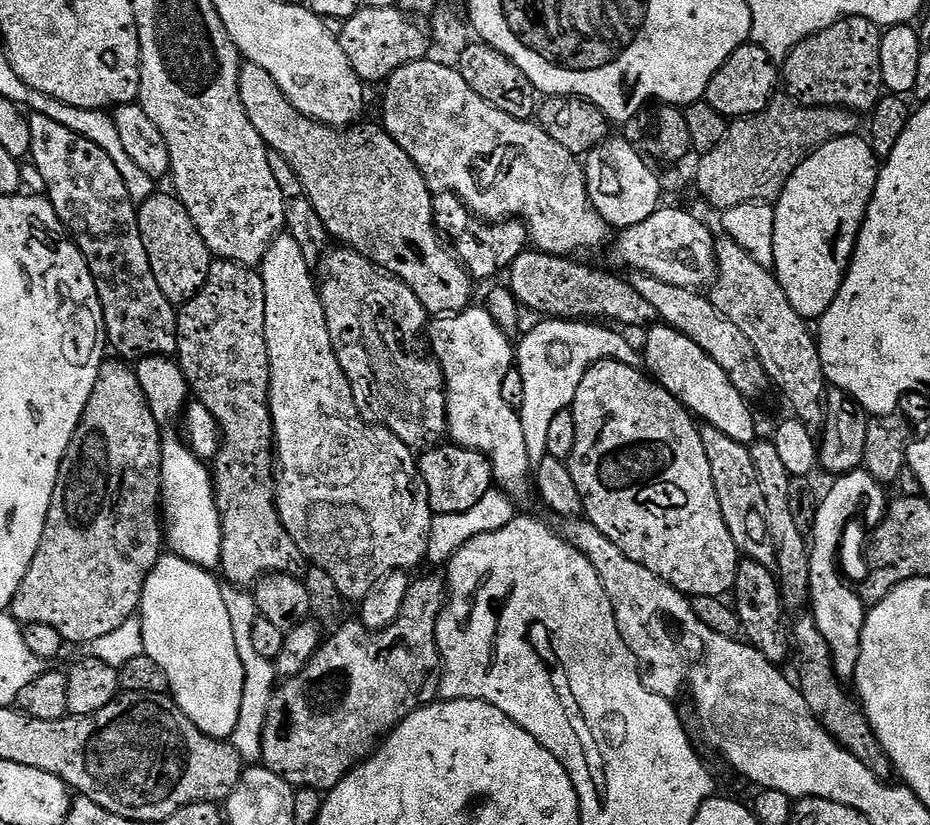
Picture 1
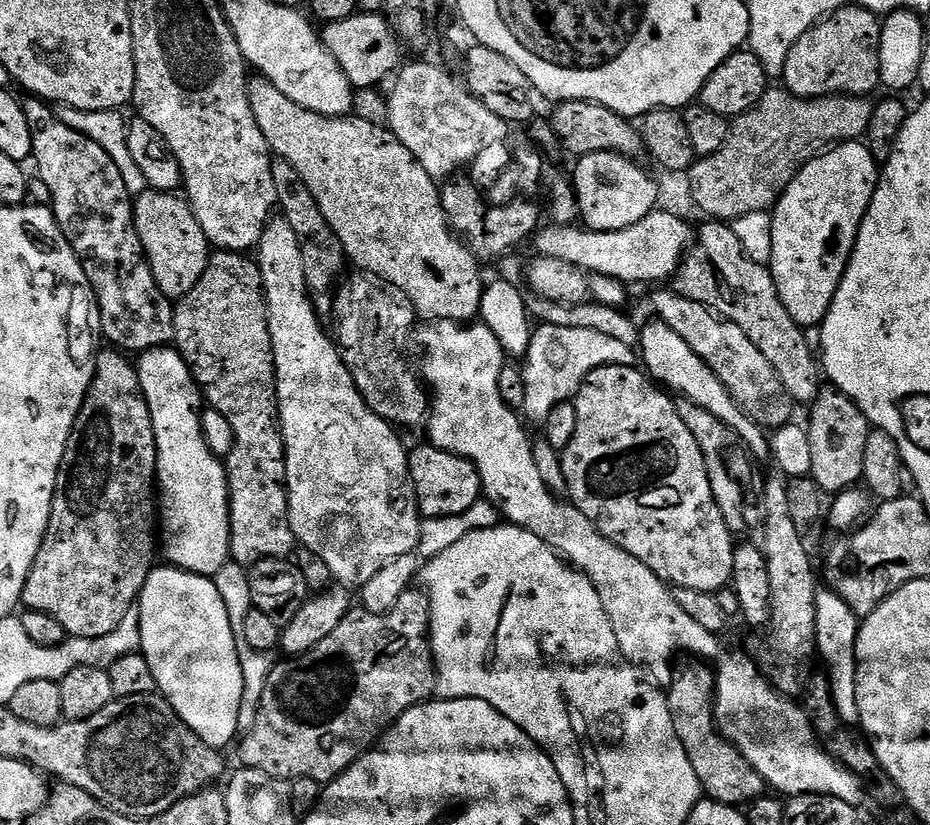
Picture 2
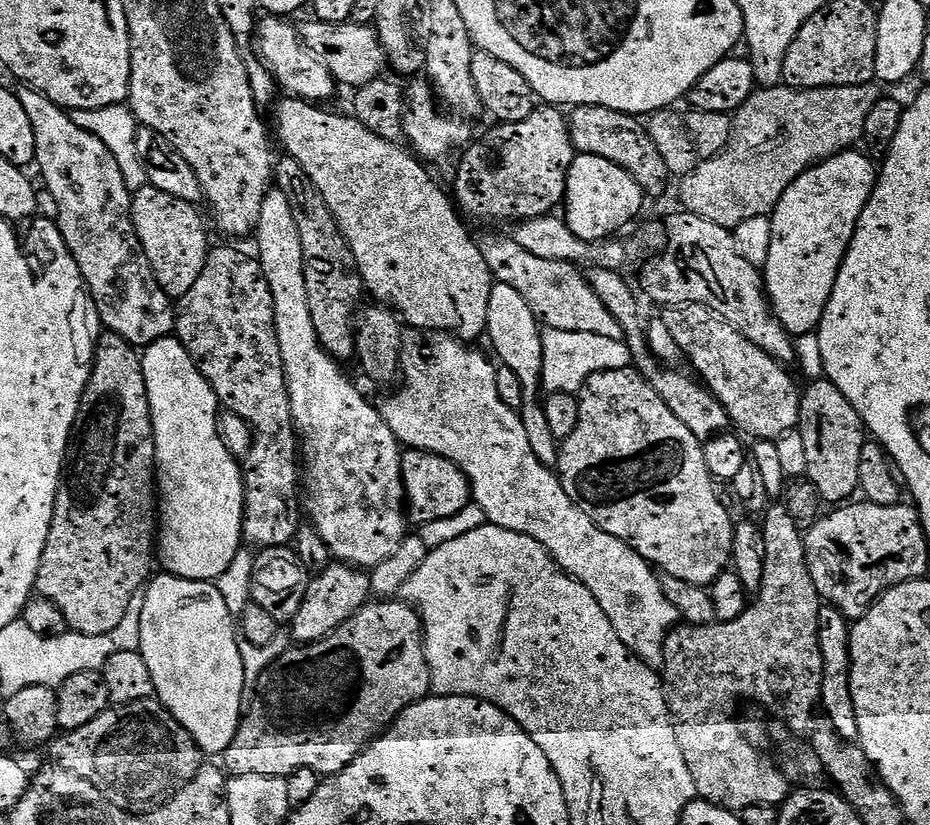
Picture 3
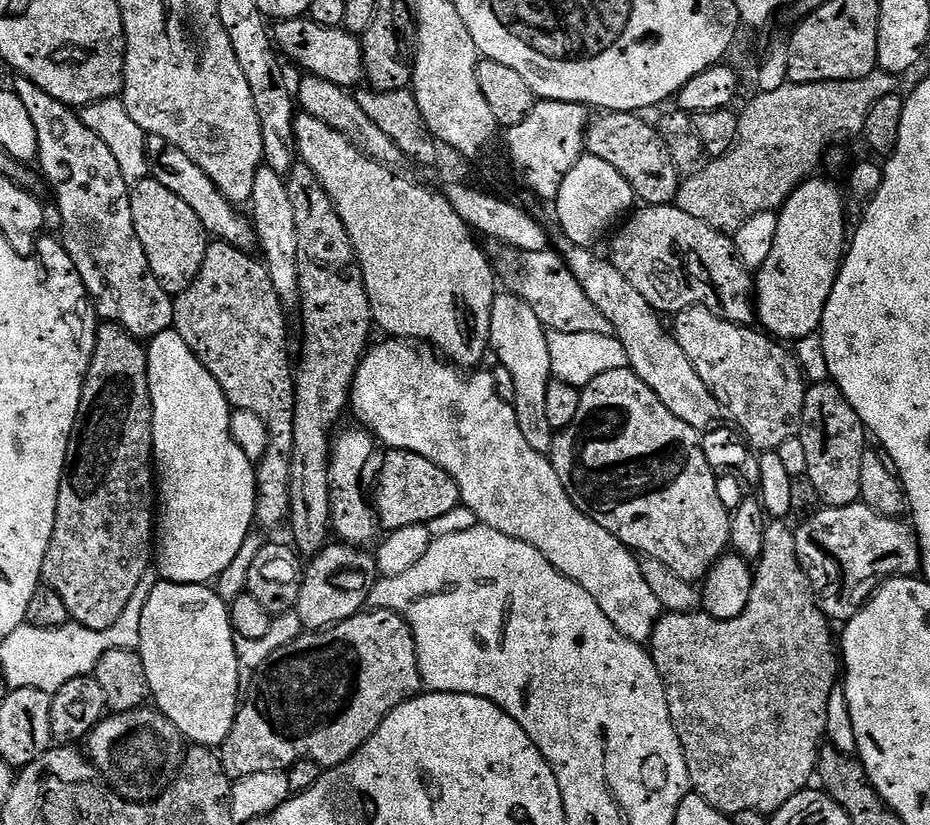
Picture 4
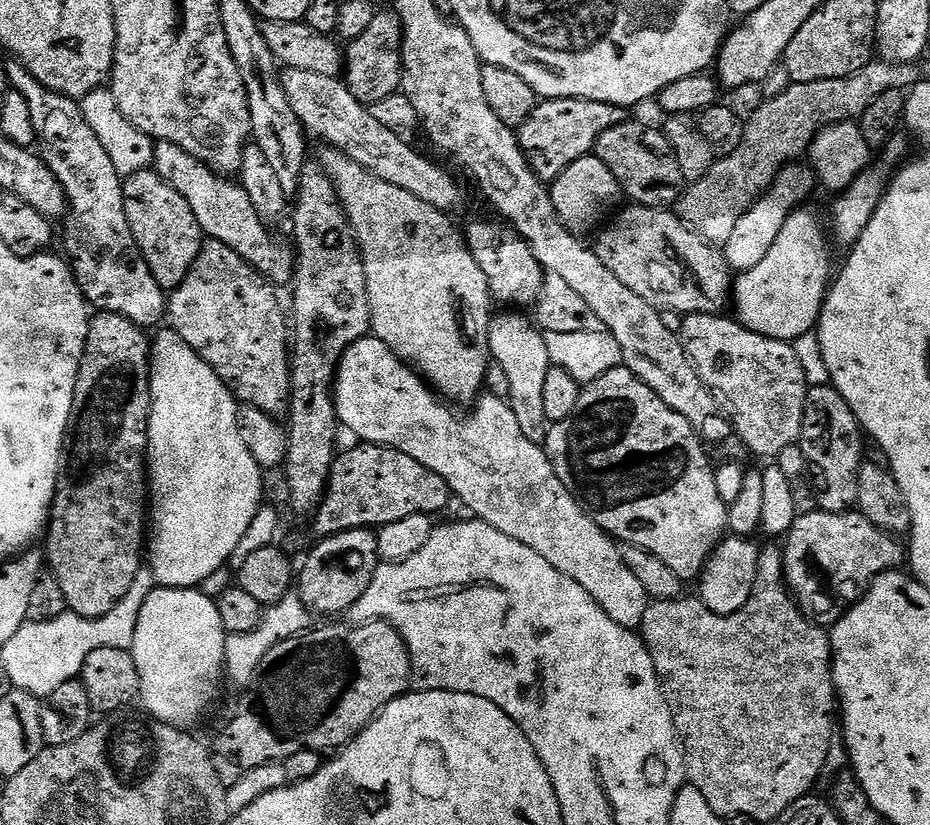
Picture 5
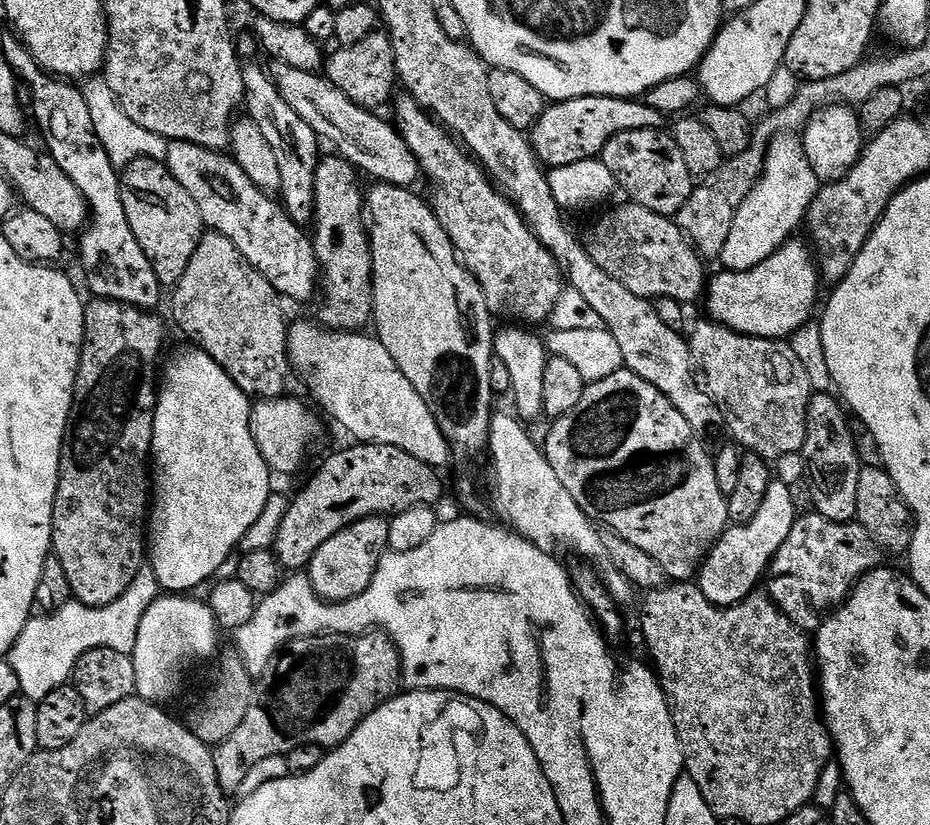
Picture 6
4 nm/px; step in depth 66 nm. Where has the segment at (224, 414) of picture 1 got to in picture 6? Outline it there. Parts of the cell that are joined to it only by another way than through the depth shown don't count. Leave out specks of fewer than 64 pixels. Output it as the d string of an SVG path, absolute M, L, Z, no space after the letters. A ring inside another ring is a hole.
M205 231L198 242L198 250L194 250L194 258L190 258L190 266L186 266L186 274L176 283L176 287L171 293L171 296L173 322L192 339L189 341L195 342L203 352L210 354L210 358L214 358L214 362L218 362L218 366L222 366L222 370L226 370L226 374L230 374L230 378L234 378L236 385L249 398L255 398L256 400L275 400L285 395L284 387L288 384L288 372L290 376L290 365L288 362L288 330L290 324L289 321L284 321L284 308L280 305L282 303L282 297L277 292L275 286L236 249L234 242L230 242L230 238L226 238L221 232Z

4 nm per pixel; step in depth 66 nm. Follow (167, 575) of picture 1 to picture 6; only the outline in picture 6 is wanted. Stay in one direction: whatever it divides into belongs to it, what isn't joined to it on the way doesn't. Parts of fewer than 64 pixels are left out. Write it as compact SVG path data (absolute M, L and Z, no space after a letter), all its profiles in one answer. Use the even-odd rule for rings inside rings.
M164 594L152 603L146 614L142 614L142 626L138 626L138 642L134 642L134 650L130 655L134 662L136 695L152 704L167 705L167 700L172 700L179 694L180 687L184 684L184 671L199 660L208 660L212 655L217 655L218 625L214 614L203 599L191 600L192 598L188 594Z

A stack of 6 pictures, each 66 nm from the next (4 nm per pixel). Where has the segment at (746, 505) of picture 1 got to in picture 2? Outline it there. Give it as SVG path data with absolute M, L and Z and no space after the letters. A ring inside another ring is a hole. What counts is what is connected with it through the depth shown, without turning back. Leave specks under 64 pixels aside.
M677 399L676 409L682 422L686 422L686 430L694 434L694 442L698 442L698 450L702 450L705 460L708 461L710 490L714 490L714 502L718 502L718 510L722 510L722 518L726 526L734 534L746 531L748 516L744 513L744 503L747 502L748 496L744 493L744 479L751 474L752 468L740 456L734 457L732 461L727 460L727 456L732 452L732 447L738 444L737 436L718 418L688 399Z

